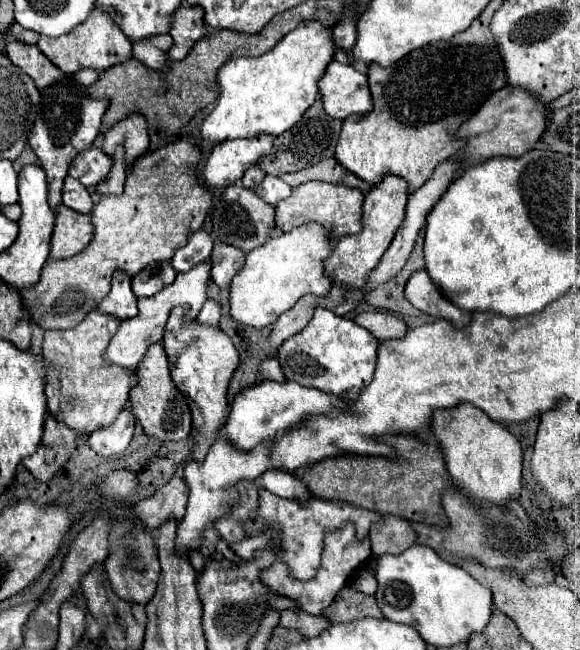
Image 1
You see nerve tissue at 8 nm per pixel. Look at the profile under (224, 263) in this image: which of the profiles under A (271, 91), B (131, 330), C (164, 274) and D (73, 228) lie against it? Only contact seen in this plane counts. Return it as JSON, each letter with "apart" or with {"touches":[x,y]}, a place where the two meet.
{"A":"apart","B":{"touches":[210,269]},"C":"apart","D":"apart"}

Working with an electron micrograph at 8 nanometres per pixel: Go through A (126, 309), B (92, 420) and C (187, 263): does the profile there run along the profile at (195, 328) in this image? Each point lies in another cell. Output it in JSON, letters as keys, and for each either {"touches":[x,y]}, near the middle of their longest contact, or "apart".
{"A":"apart","B":"apart","C":"apart"}

